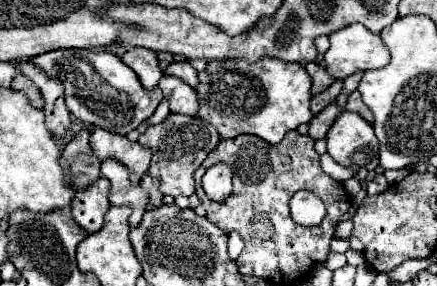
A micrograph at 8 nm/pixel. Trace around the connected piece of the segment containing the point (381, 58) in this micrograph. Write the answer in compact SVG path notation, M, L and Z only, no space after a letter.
M351 24L333 32L329 42L331 46L325 52L325 64L333 78L345 80L357 70L383 68L389 62L389 50L379 34L369 32L361 24Z

